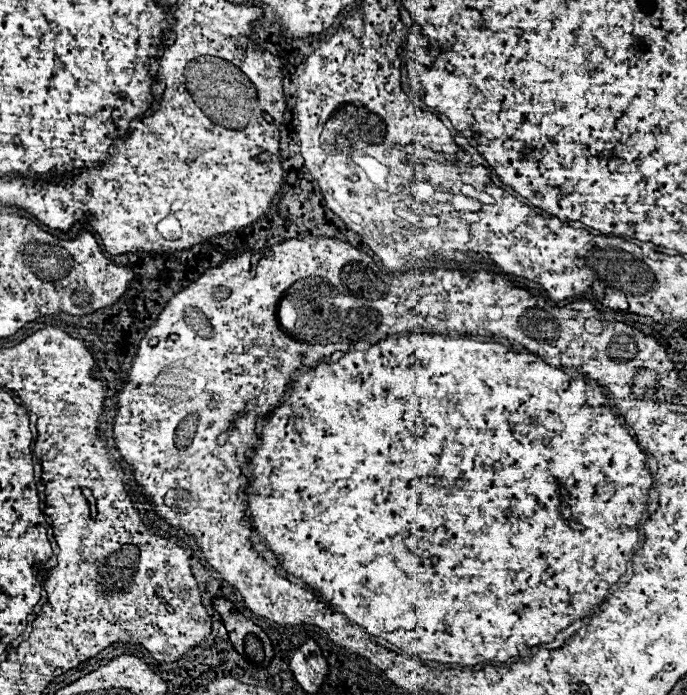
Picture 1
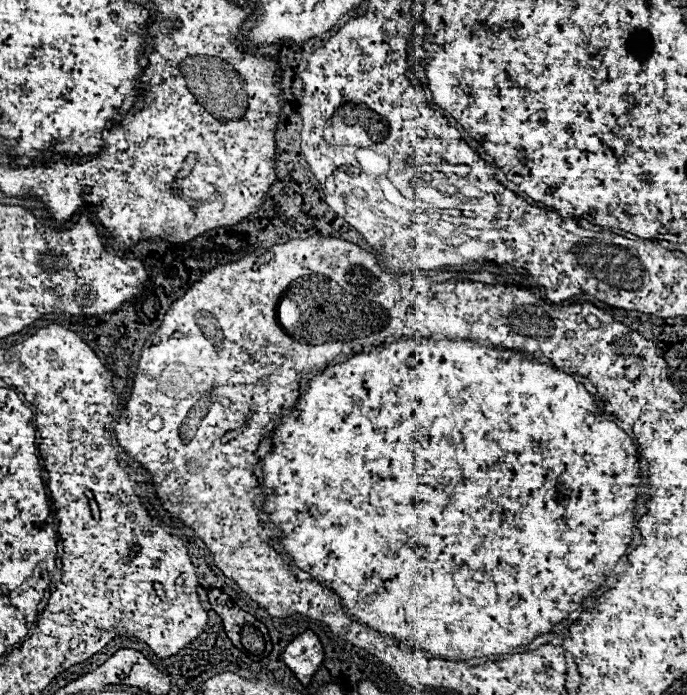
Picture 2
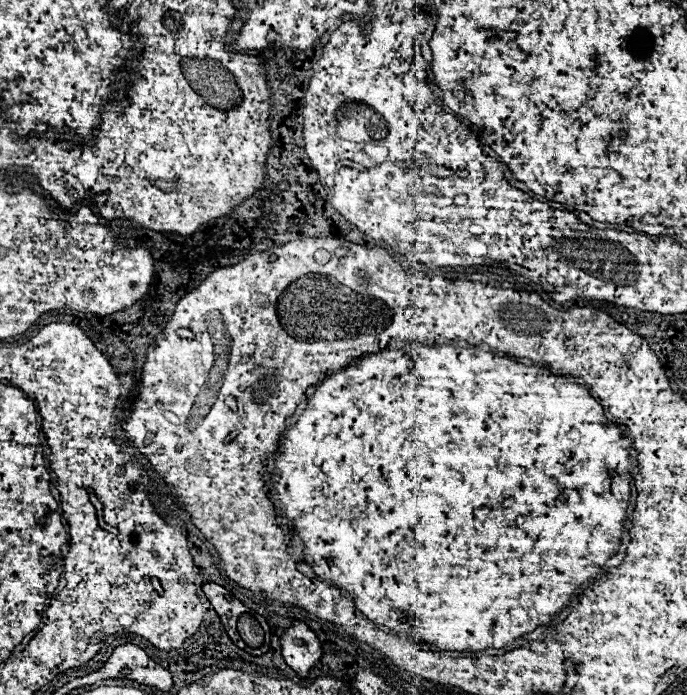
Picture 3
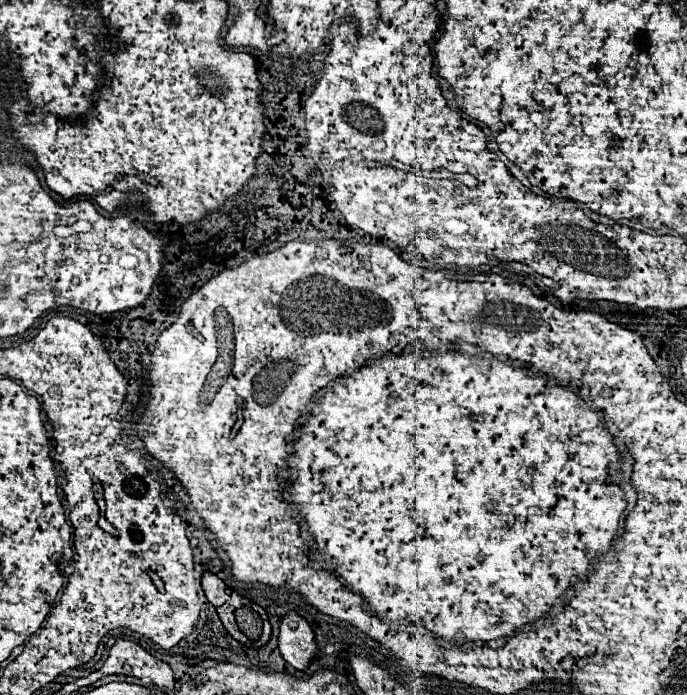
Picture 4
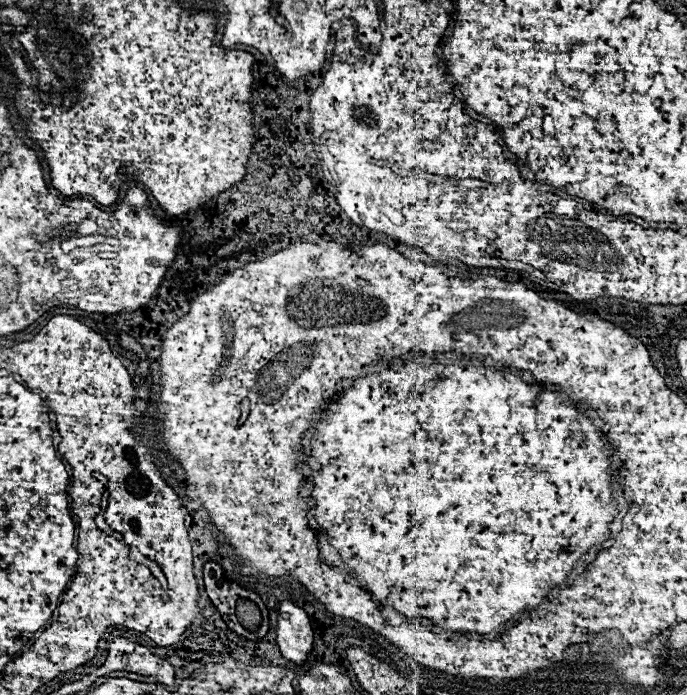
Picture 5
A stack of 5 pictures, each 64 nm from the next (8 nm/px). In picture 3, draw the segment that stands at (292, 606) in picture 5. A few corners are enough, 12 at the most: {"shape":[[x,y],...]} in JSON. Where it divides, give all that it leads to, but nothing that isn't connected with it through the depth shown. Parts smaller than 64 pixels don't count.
{"shape":[[300,620],[284,630],[286,664],[302,678],[322,656],[316,634]]}

